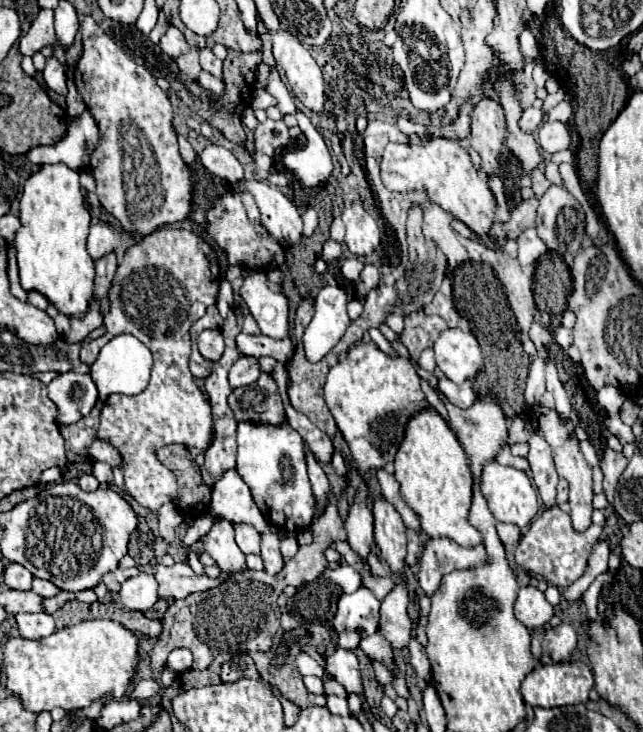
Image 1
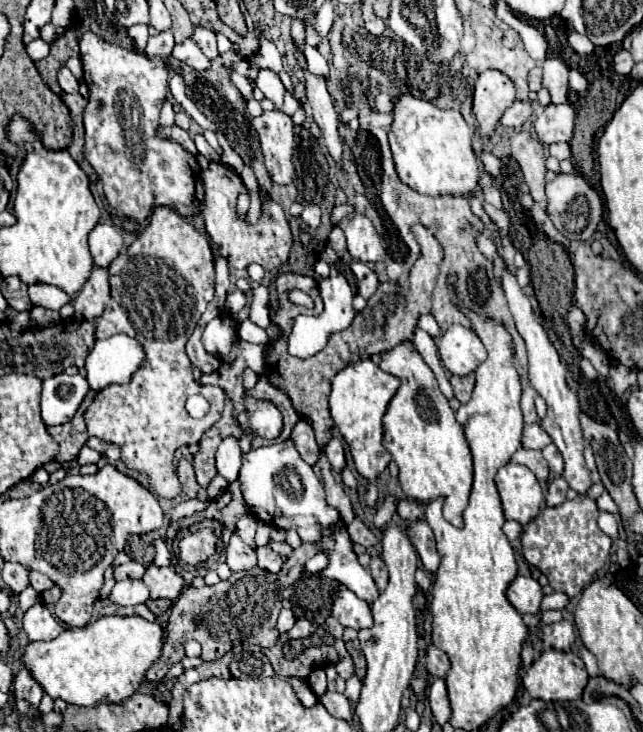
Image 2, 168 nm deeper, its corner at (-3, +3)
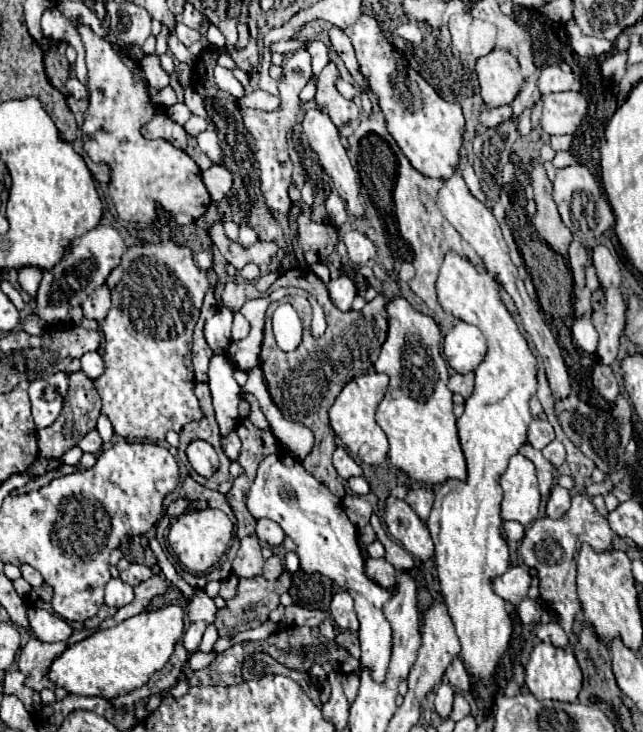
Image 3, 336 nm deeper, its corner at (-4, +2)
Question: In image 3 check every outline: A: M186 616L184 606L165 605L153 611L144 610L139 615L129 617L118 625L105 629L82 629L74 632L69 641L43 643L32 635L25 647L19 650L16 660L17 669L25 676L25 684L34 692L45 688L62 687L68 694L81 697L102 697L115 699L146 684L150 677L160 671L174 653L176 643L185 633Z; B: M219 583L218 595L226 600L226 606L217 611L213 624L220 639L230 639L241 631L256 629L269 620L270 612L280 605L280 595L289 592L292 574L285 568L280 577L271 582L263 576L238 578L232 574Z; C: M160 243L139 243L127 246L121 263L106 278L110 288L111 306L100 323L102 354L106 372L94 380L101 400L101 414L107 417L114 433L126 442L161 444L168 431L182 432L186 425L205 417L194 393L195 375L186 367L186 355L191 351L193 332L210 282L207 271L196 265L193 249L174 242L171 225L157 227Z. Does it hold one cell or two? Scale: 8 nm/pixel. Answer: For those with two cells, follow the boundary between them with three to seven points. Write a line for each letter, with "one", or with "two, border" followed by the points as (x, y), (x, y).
A: two, border (93, 631), (71, 643), (46, 669), (44, 676), (52, 686)
B: two, border (240, 578), (235, 595), (226, 601)
C: one

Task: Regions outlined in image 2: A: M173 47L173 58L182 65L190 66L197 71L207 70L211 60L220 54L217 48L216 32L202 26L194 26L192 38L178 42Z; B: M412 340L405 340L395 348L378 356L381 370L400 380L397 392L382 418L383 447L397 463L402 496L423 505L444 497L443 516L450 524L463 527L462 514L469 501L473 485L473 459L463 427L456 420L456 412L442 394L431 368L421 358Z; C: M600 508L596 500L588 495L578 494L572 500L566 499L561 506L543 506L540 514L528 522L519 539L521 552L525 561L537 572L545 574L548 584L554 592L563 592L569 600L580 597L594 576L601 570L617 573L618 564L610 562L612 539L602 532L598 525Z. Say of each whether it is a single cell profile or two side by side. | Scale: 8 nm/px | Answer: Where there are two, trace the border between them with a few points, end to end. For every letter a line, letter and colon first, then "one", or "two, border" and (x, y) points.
A: two, border (191, 39), (200, 50), (209, 61)
B: one
C: one

